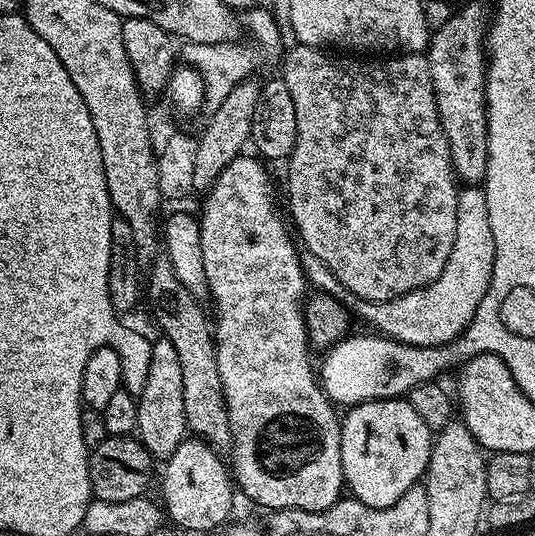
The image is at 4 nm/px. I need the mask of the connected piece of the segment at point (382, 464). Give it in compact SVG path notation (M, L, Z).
M408 399L368 400L352 405L341 420L341 469L352 499L372 508L399 502L424 477L434 433Z

